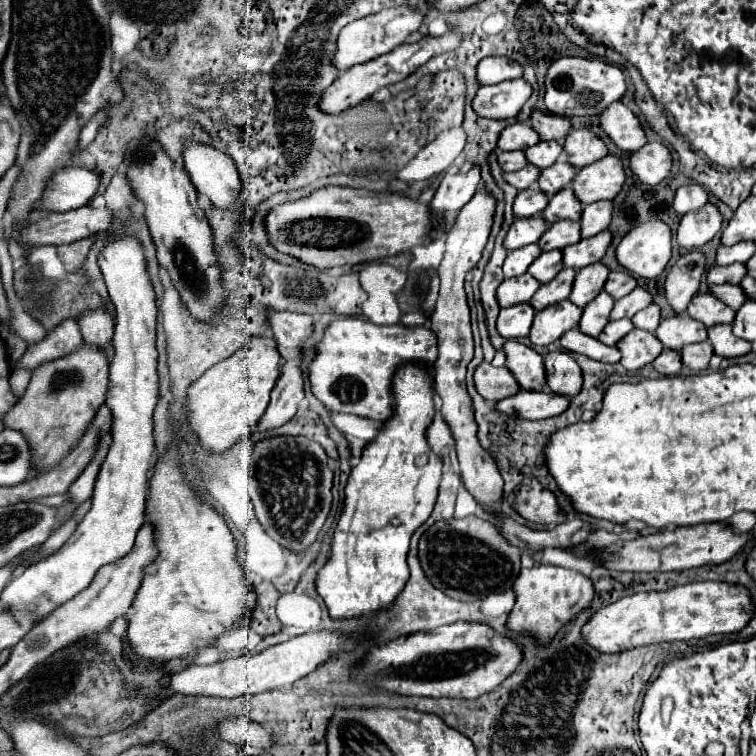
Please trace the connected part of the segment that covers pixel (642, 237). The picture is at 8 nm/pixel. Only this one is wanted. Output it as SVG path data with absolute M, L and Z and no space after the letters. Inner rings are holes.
M655 219L633 227L617 245L617 261L633 275L659 277L671 259L671 229Z

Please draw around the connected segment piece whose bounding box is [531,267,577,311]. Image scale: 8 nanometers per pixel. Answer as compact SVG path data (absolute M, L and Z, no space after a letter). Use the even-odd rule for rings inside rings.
M563 267L561 273L559 273L551 283L545 283L545 285L539 287L539 291L531 297L531 305L533 305L537 311L541 311L541 309L545 309L545 307L549 307L549 305L557 305L559 301L567 299L569 293L571 293L575 275L577 275L575 269Z

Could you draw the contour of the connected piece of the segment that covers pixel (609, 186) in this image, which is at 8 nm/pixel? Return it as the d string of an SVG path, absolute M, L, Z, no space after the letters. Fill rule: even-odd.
M607 155L597 163L583 167L573 179L573 191L583 205L615 199L625 185L623 161L615 155Z

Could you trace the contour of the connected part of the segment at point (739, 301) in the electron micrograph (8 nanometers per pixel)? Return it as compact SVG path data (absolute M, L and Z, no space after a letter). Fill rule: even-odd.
M725 283L725 285L713 285L711 293L717 299L721 299L725 305L729 305L731 309L735 309L735 311L747 301L745 291L739 285L729 285L729 283Z

